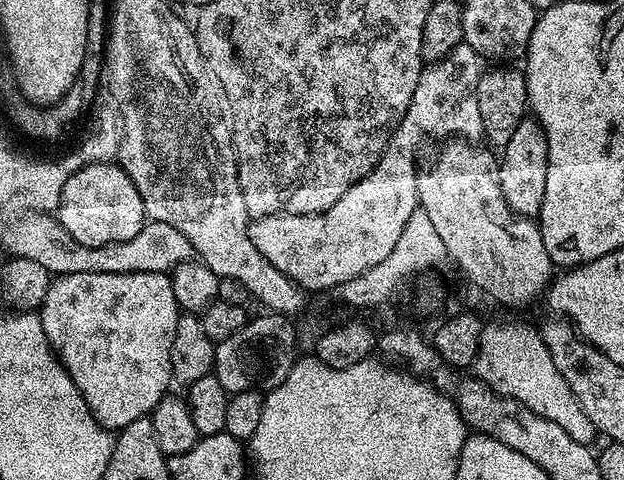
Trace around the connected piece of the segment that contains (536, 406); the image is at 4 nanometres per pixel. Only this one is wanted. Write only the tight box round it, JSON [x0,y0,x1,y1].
[471,321,598,445]

